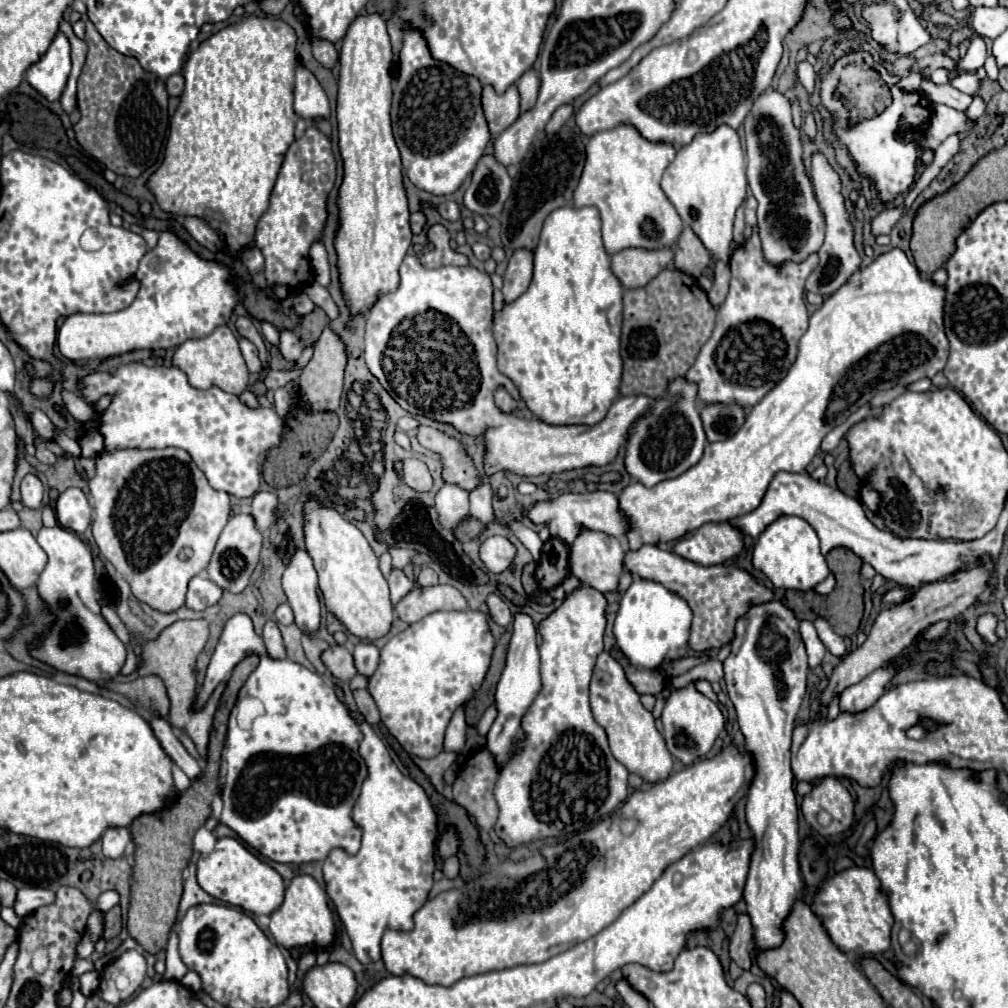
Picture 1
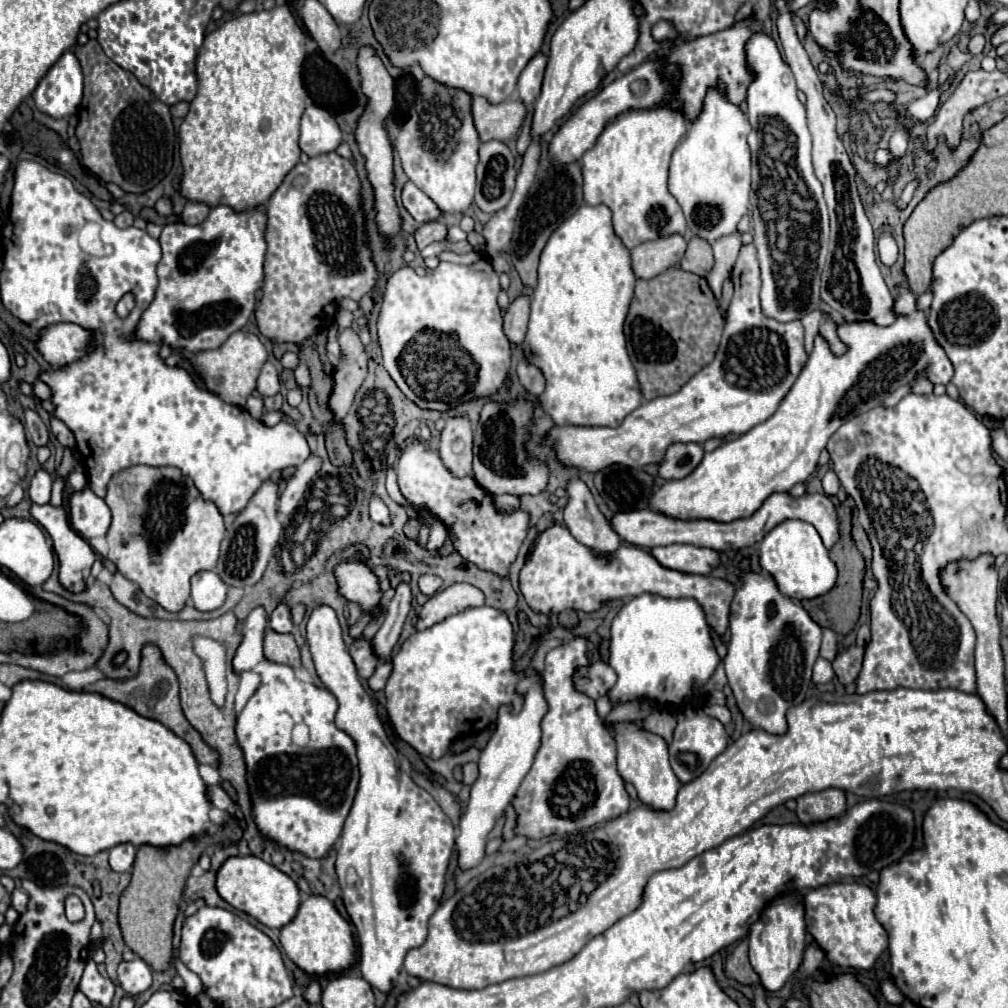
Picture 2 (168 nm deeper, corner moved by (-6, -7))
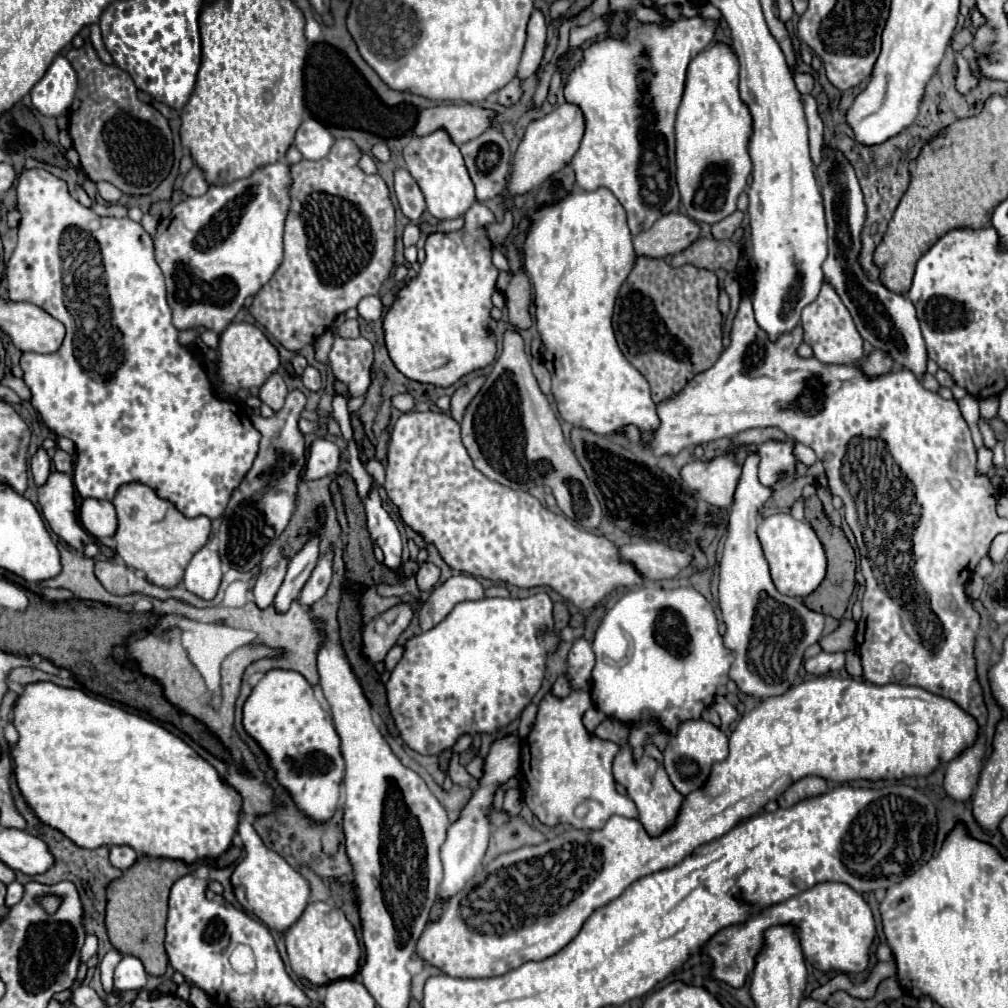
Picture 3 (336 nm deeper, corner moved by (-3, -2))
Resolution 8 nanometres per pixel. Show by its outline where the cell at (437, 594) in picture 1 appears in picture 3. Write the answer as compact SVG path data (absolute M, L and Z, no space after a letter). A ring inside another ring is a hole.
M459 574L451 576L447 582L437 586L427 602L419 610L419 624L421 630L431 630L437 626L451 610L455 604L465 602L465 600L479 600L483 598L483 586L469 574Z

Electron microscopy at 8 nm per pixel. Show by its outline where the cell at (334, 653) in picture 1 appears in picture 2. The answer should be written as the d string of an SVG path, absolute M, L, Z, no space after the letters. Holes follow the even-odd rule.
M356 639L352 645L350 645L350 655L352 655L352 659L354 659L354 663L356 663L356 669L358 669L358 675L362 677L362 679L368 679L372 673L374 673L374 669L376 669L376 665L378 665L378 657L376 657L376 653L374 653L374 647L370 645L370 641L366 641L366 639Z

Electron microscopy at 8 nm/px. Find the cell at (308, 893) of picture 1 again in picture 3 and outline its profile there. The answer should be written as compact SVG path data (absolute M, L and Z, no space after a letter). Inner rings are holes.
M327 902L307 904L301 918L285 932L285 946L293 972L317 986L351 978L361 964L361 946L351 922L339 908L329 906Z

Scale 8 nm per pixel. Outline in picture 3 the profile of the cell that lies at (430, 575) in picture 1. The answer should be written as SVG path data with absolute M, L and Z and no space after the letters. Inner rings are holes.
M423 560L423 562L419 562L419 564L421 564L421 568L419 568L419 572L415 574L417 586L419 586L421 592L427 592L427 590L431 590L431 588L435 586L435 582L439 580L439 568L437 568L435 564L427 562L427 560Z

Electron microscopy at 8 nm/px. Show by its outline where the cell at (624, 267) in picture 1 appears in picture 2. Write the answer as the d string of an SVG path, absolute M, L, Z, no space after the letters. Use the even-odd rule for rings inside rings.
M678 233L646 241L632 249L634 273L640 279L652 279L664 273L668 267L678 265L680 259L684 257L684 251L686 251L686 241Z

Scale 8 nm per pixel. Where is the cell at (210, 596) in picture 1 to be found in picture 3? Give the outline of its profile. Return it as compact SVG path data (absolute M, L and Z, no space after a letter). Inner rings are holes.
M209 548L199 550L183 576L183 584L189 592L197 594L203 600L213 600L219 584L221 584L221 560L217 552L211 552Z

